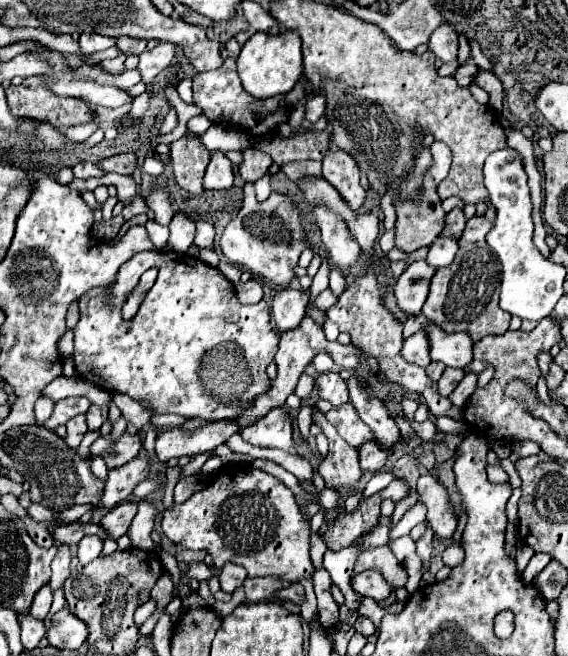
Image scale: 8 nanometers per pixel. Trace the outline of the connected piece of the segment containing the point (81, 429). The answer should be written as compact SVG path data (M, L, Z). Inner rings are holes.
M80 414L78 418L72 418L70 422L66 422L66 430L68 430L68 432L66 432L66 444L68 444L70 448L78 448L82 436L88 432L84 414Z

